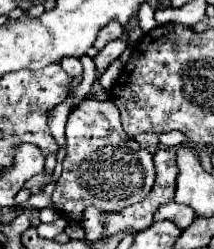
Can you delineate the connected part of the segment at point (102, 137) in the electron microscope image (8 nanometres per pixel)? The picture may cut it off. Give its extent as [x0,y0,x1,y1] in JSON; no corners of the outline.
[52,98,154,220]

